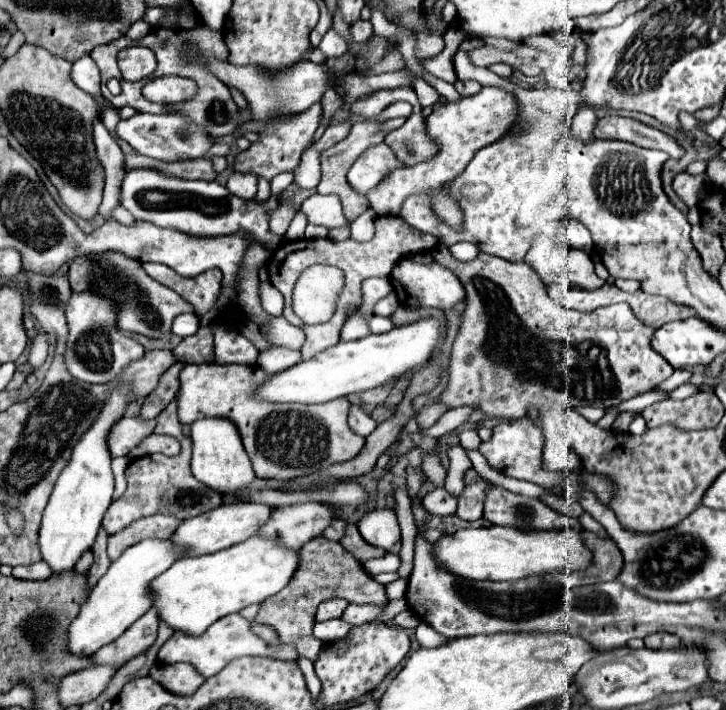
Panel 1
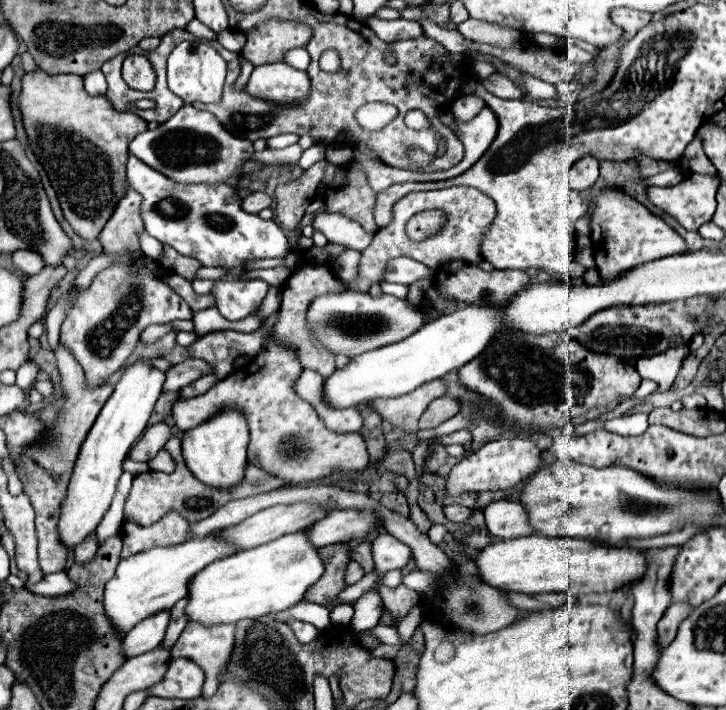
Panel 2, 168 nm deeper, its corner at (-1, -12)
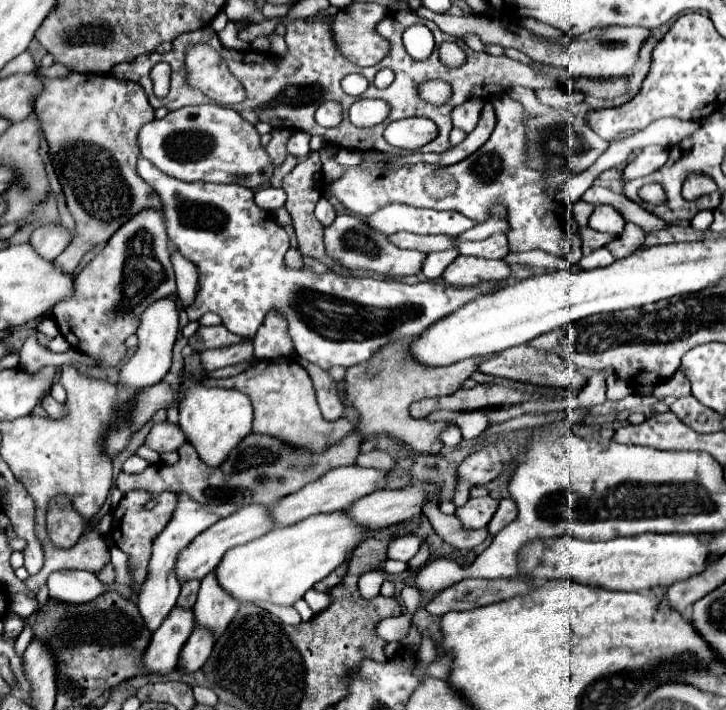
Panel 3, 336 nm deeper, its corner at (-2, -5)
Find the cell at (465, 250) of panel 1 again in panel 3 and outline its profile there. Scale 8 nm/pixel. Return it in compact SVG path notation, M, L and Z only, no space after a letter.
M527 251L527 253L509 253L505 257L507 263L521 263L527 267L541 267L541 269L569 269L569 261L549 255L545 251Z

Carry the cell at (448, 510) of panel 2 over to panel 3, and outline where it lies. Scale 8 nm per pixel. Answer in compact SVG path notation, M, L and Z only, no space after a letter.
M491 495L477 497L477 499L471 497L465 507L455 511L455 515L461 519L465 529L481 529L481 527L487 527L493 513L497 511L497 505L499 501L493 499Z

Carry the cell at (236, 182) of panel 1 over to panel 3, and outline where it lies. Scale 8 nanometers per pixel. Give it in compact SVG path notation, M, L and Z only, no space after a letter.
M261 187L261 189L255 193L255 203L257 203L261 209L269 211L269 213L277 211L279 207L283 207L285 201L287 201L287 195L285 195L283 189Z

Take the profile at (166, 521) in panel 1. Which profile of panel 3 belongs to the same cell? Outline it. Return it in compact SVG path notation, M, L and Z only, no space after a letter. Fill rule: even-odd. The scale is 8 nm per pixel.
M133 489L129 491L121 503L117 505L117 509L113 511L113 527L111 527L111 539L113 543L125 551L129 555L129 571L131 571L131 579L141 585L145 581L145 575L147 575L147 563L149 563L149 555L151 555L151 545L153 545L153 539L165 529L165 525L169 523L173 511L175 511L175 505L177 505L177 497L175 493L159 493L159 495L153 495L149 491L143 491L143 489ZM155 499L157 505L155 509L147 511L145 509L145 501L151 501Z

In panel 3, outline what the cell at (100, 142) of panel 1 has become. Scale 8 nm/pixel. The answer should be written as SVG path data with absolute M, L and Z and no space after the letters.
M153 209L139 213L107 241L103 251L77 275L75 297L53 309L53 319L73 349L101 359L105 367L125 359L125 339L135 333L143 309L159 297L177 293L169 247L165 221Z

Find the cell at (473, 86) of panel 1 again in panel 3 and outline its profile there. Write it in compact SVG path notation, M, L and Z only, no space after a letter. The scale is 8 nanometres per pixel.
M469 99L465 101L463 105L457 105L451 113L451 119L453 119L453 127L465 131L465 133L471 133L479 121L479 113L483 109L483 103L485 101L479 101L479 99Z

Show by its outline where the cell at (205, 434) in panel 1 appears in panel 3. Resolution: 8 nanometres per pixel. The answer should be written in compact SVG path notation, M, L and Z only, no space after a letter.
M185 377L181 381L181 401L179 401L179 427L185 431L189 443L197 449L199 457L207 461L207 465L221 465L235 449L235 445L251 433L253 421L253 407L247 395L233 391L233 389L219 389L219 387L205 387L195 377Z

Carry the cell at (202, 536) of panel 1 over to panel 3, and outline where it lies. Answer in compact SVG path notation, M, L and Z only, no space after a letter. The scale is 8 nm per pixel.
M347 465L347 467L337 467L331 469L329 473L325 473L323 477L319 477L317 481L305 485L299 493L287 495L281 499L281 503L277 507L271 509L271 517L277 525L293 525L297 521L303 521L311 515L317 513L333 513L333 511L345 511L349 509L357 499L379 491L387 485L387 473L381 469L373 469L373 467L359 467L359 465Z

